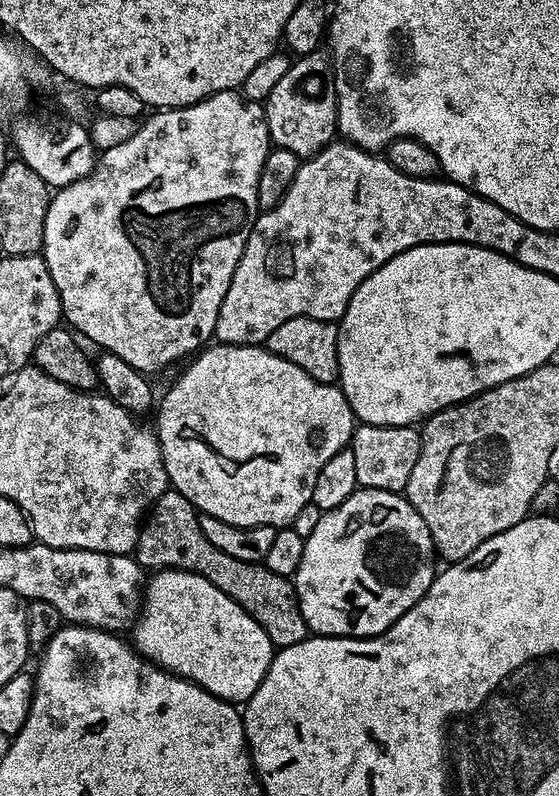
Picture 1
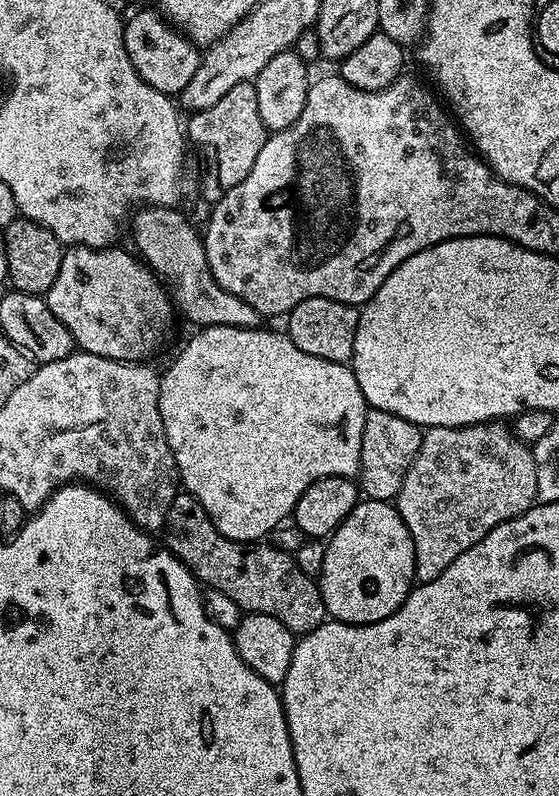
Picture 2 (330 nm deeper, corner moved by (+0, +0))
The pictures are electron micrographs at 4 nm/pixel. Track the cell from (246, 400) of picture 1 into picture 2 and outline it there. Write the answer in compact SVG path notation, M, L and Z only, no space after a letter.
M210 326L210 327L209 327L209 328L200 328L200 329L199 329L199 330L196 330L196 331L193 331L193 332L196 332L196 333L194 333L194 334L193 334L193 336L192 336L192 337L190 337L190 338L189 338L189 340L188 340L188 345L186 345L186 346L185 346L185 348L184 348L184 349L182 349L182 350L181 350L181 352L180 352L180 353L178 353L178 354L177 354L177 356L176 356L176 361L174 361L174 362L173 362L173 364L172 364L172 365L170 365L170 366L169 366L169 368L168 368L168 369L166 369L166 370L165 370L165 369L163 369L163 372L162 372L162 375L161 375L161 377L160 377L160 397L159 397L159 398L158 398L158 410L159 410L159 411L160 411L160 413L161 413L161 414L162 414L162 426L163 426L163 427L164 427L164 429L165 429L165 430L166 430L166 442L167 442L167 443L168 443L168 445L169 445L169 446L170 446L170 450L171 450L171 451L172 451L172 453L173 453L173 454L174 454L174 462L175 462L175 463L176 463L176 469L177 469L177 470L178 470L178 474L179 474L179 475L180 475L180 484L181 484L181 485L182 485L182 488L183 488L183 491L186 491L186 492L189 492L189 493L190 493L190 495L192 495L192 496L193 496L193 497L194 497L194 498L198 498L198 502L199 502L199 503L200 503L200 505L201 505L201 506L202 506L202 510L206 510L206 514L207 514L207 515L208 515L208 517L209 517L209 518L210 518L210 522L214 522L214 526L215 526L215 527L216 527L216 529L217 529L217 530L218 530L218 531L219 531L219 532L221 532L221 534L223 534L223 536L225 536L225 537L226 537L226 538L230 538L230 539L231 539L231 540L237 540L237 541L238 541L238 542L242 542L242 543L243 543L243 544L246 544L246 543L249 543L249 542L260 542L260 541L263 541L263 540L264 540L264 539L265 539L265 537L267 537L267 536L264 536L264 535L266 535L266 534L267 534L267 532L268 532L268 535L269 535L269 534L272 534L272 533L275 533L275 531L276 531L276 529L277 529L277 528L279 528L279 527L281 527L281 525L283 525L283 524L284 524L284 523L285 523L285 521L287 521L287 520L288 520L288 519L289 519L289 517L291 517L291 514L292 514L292 512L293 512L293 511L294 511L294 510L295 510L295 509L296 509L296 503L297 503L297 502L298 502L298 498L302 498L302 494L303 494L303 493L304 493L304 491L305 491L305 490L306 490L306 486L310 486L310 485L311 485L311 484L313 484L313 483L314 483L314 482L318 482L318 478L330 478L330 477L331 477L331 476L346 476L346 477L349 477L349 478L356 478L356 477L359 477L359 475L360 475L360 459L361 459L361 458L362 458L362 426L366 426L366 414L367 414L367 413L368 413L368 410L369 410L369 406L368 406L368 404L367 404L367 402L366 402L366 401L365 401L365 400L364 400L364 395L363 395L363 394L362 394L362 390L361 390L361 389L360 389L360 387L359 387L359 386L358 386L358 378L357 378L357 377L356 377L356 375L354 375L354 373L353 373L353 372L352 372L352 369L351 369L351 367L349 367L349 365L348 365L348 364L339 364L339 363L338 363L338 362L330 362L330 361L329 361L329 360L327 360L327 359L326 359L326 358L314 358L314 354L302 354L302 350L298 350L298 346L294 346L294 342L293 342L293 341L292 341L292 339L291 339L291 338L289 338L289 337L288 337L288 335L287 335L287 334L285 334L285 333L284 333L284 332L283 332L283 331L280 331L280 332L271 332L271 330L270 330L270 329L268 329L268 328L264 328L264 327L265 327L265 326L257 326L257 327L254 327L254 328L239 328L239 327L238 327L238 326Z

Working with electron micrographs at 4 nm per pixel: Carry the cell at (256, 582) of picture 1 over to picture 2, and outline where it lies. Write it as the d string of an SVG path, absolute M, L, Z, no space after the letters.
M177 491L166 514L162 529L163 543L188 567L205 589L222 590L233 602L238 602L241 613L270 614L278 618L293 634L312 632L325 623L324 599L320 585L298 566L295 555L284 552L272 542L243 544L226 538L210 522L206 510L189 492Z

